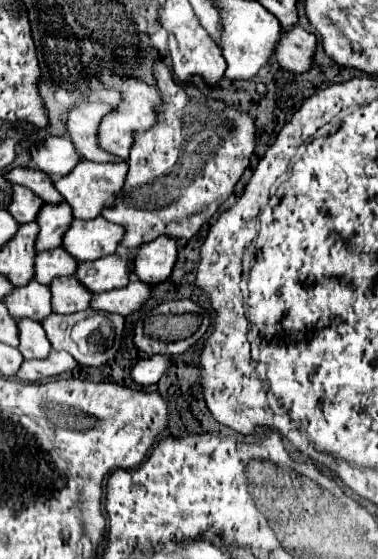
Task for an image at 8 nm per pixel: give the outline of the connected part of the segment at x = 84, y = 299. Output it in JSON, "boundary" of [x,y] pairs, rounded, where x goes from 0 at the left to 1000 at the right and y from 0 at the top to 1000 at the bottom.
{"boundary":[[[196,494],[185,497],[148,497],[138,508],[138,555],[153,562],[190,562],[206,555],[238,551],[238,519],[217,512],[212,504],[196,504]]]}

